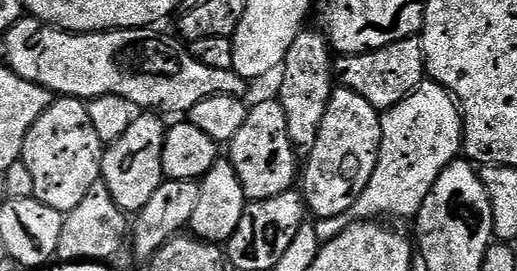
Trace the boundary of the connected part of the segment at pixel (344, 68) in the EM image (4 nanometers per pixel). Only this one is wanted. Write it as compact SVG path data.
M411 36L395 40L390 46L382 46L373 52L359 52L353 56L341 55L338 60L338 80L341 85L366 98L377 110L387 110L402 102L426 79L426 69L428 66L428 56L424 52L424 41L420 36Z

